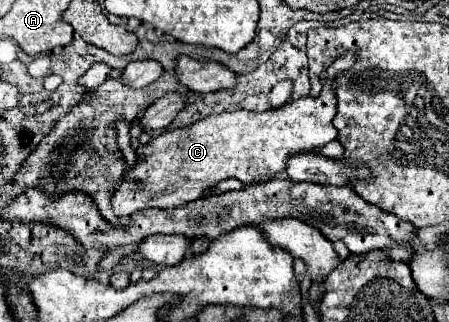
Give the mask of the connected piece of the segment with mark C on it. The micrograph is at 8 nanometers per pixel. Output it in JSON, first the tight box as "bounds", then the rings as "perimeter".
{"bounds":[112,53,356,217],"perimeter":[[[346,53],[334,65],[330,65],[330,69],[326,69],[326,73],[322,75],[324,89],[322,89],[320,97],[316,97],[316,99],[302,97],[298,101],[288,101],[286,105],[272,109],[272,111],[264,111],[264,113],[240,109],[240,111],[232,111],[232,113],[210,115],[206,119],[196,121],[192,127],[170,129],[170,131],[162,133],[160,137],[154,137],[148,145],[138,145],[136,147],[136,155],[138,155],[136,165],[126,169],[122,183],[118,187],[114,187],[114,191],[112,191],[114,215],[126,217],[136,211],[150,209],[150,207],[156,207],[156,209],[182,207],[182,205],[198,199],[206,187],[216,185],[230,177],[236,177],[244,183],[270,181],[284,171],[290,155],[300,153],[300,151],[310,151],[310,149],[316,149],[316,147],[322,147],[322,145],[334,141],[338,137],[338,131],[332,125],[332,119],[336,115],[336,95],[332,91],[332,81],[334,81],[336,73],[348,71],[354,61],[356,61],[354,53]]]}

